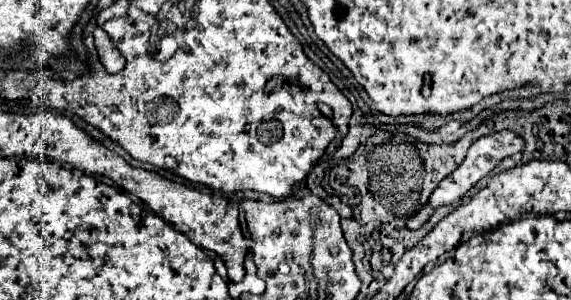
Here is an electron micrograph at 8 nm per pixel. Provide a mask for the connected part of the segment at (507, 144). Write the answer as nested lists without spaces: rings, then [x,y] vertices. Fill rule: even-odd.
[[[501,130],[501,132],[493,132],[493,134],[489,134],[489,136],[477,138],[477,140],[471,144],[465,160],[459,164],[459,168],[453,170],[447,178],[443,178],[443,180],[439,182],[439,186],[435,188],[435,192],[429,196],[429,202],[421,208],[421,212],[417,212],[417,216],[413,216],[411,220],[407,220],[405,226],[407,226],[409,230],[421,228],[421,226],[425,224],[425,220],[429,220],[431,214],[433,214],[437,208],[441,208],[441,206],[445,206],[445,204],[457,204],[457,198],[461,198],[465,192],[469,192],[469,190],[471,190],[483,176],[487,176],[489,170],[493,170],[505,156],[513,156],[513,154],[517,154],[517,152],[523,152],[523,148],[525,148],[525,140],[523,140],[519,134],[511,132],[511,130]]]

